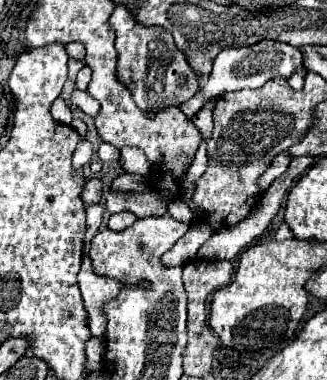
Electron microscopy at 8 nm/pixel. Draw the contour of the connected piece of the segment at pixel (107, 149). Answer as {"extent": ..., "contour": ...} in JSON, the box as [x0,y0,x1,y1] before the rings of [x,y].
{"extent":[98,142,120,162],"contour":[[[102,142],[100,148],[98,148],[98,158],[100,158],[102,162],[118,162],[118,160],[120,160],[120,150],[114,148],[112,144]]]}

